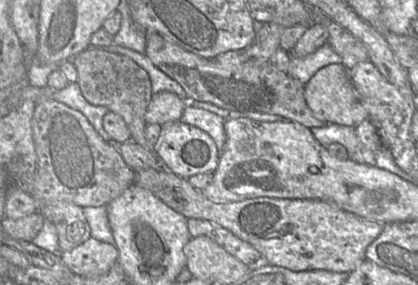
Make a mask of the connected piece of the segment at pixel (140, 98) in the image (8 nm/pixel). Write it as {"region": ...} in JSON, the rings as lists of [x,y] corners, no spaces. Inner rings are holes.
{"region":[[[89,46],[71,60],[76,67],[77,83],[85,99],[93,105],[105,106],[109,111],[120,115],[130,130],[130,141],[136,142],[158,159],[155,148],[149,144],[145,134],[145,114],[153,95],[148,73],[129,57],[104,48]]]}

